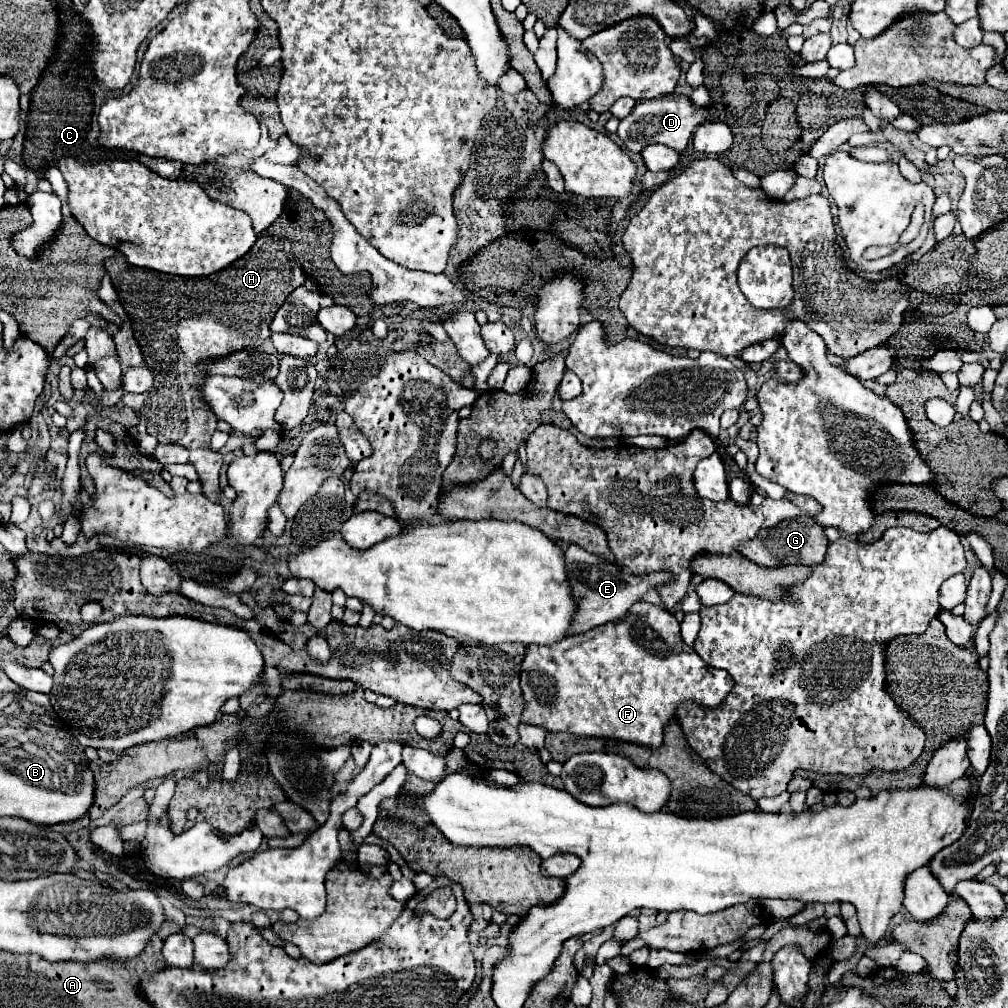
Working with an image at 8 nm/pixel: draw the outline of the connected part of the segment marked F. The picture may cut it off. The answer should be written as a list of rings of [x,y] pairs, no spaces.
[[[637,601],[623,619],[619,621],[611,621],[605,623],[603,627],[595,627],[591,631],[561,639],[555,645],[529,645],[525,659],[521,663],[521,689],[523,689],[523,699],[525,699],[525,709],[521,715],[521,723],[531,723],[531,725],[539,725],[545,731],[553,731],[553,733],[571,733],[571,735],[581,735],[581,737],[601,737],[601,739],[619,739],[619,741],[629,741],[635,745],[643,745],[643,747],[651,747],[657,749],[663,745],[663,731],[665,727],[675,719],[675,711],[679,709],[681,703],[695,703],[699,707],[707,707],[707,709],[715,709],[723,703],[723,699],[731,693],[733,687],[733,679],[731,675],[727,675],[727,671],[723,669],[713,669],[707,663],[703,663],[703,659],[699,659],[699,655],[693,651],[693,647],[685,645],[681,631],[679,631],[679,623],[677,619],[663,607],[659,605],[651,605],[647,601]]]

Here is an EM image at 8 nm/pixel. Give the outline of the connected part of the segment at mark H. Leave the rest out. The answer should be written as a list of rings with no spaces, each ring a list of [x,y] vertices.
[[[265,231],[257,237],[255,245],[249,249],[247,255],[231,263],[229,267],[207,275],[207,277],[177,277],[159,273],[153,269],[143,269],[127,263],[123,259],[123,253],[115,253],[111,259],[107,259],[107,271],[113,279],[113,285],[117,289],[117,295],[133,319],[133,331],[135,337],[143,349],[145,361],[149,369],[157,371],[155,387],[147,393],[139,395],[123,395],[123,403],[137,413],[137,417],[145,423],[147,433],[157,437],[159,443],[175,443],[189,449],[189,461],[199,473],[199,481],[203,483],[203,491],[211,501],[219,501],[219,469],[223,463],[221,453],[213,453],[209,449],[211,435],[217,431],[217,419],[211,415],[211,409],[201,401],[199,393],[199,381],[203,381],[205,373],[199,373],[195,367],[201,359],[215,359],[225,357],[231,351],[247,349],[247,347],[259,347],[269,335],[269,325],[277,313],[277,309],[283,305],[287,295],[303,285],[305,271],[295,261],[295,249],[291,249],[291,241],[285,237],[271,235]]]

